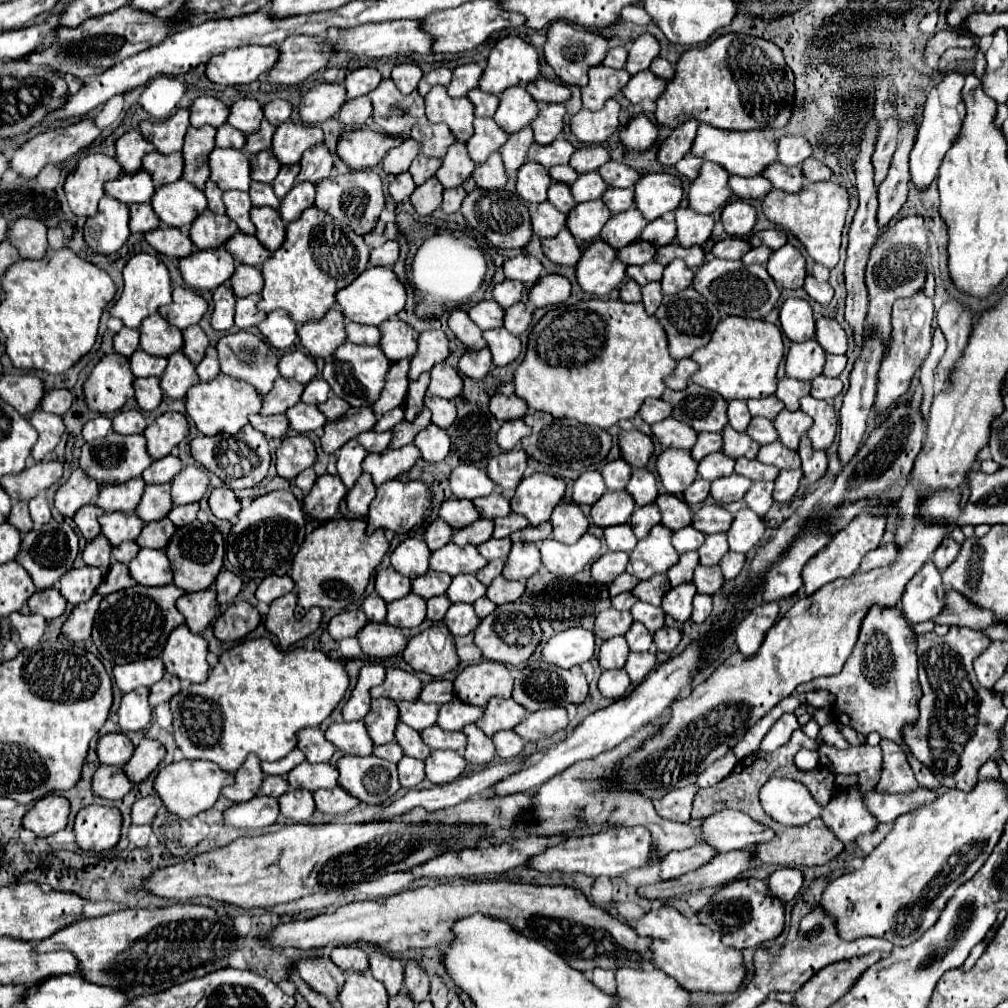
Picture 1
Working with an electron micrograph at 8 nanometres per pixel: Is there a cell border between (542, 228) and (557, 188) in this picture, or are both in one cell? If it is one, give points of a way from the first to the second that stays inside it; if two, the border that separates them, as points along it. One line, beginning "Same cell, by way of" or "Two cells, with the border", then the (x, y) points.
Two cells, with the border (547, 200), (550, 203), (552, 203), (554, 207), (557, 207), (558, 211), (567, 214)

